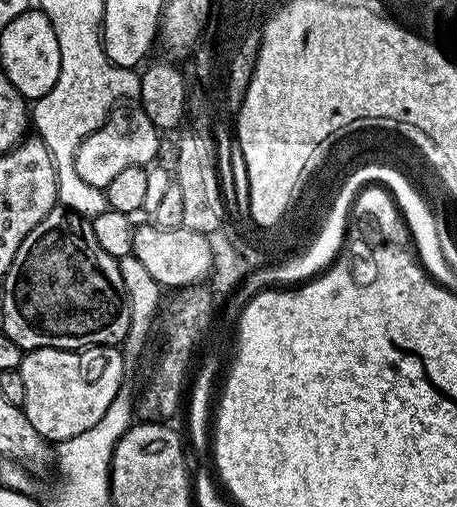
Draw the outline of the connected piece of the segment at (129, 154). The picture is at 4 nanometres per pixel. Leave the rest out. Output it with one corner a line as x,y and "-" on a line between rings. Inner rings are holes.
117,105
109,113
108,120
97,131
90,133
82,145
78,145
74,169
78,169
78,177
82,177
86,185
106,189
121,169
147,168
155,160
161,138
161,132
152,124
150,117
146,117
140,106

